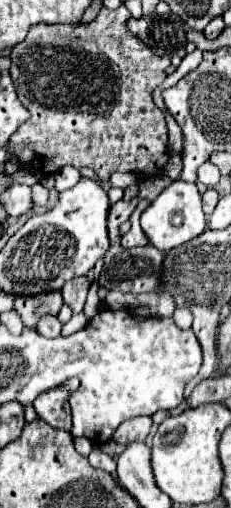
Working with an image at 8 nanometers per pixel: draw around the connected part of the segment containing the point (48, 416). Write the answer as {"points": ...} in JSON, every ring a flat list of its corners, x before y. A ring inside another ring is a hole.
{"points":[[74,377,67,380,62,386,56,388,56,390,40,394,32,402,38,418,44,420,44,422,48,422,54,428,70,430,72,422,70,422,70,404,68,404,68,398,79,386,79,379]]}

